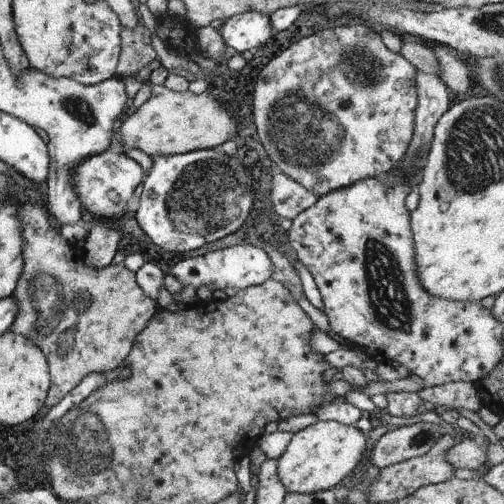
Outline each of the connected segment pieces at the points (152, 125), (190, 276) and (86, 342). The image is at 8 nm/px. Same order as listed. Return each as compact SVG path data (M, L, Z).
M153 85L152 96L137 108L136 112L123 121L120 128L120 140L127 149L138 148L148 156L176 155L197 150L213 149L227 140L236 139L236 120L223 106L222 98L212 87L201 94L191 91L176 92L164 85Z
M250 244L236 245L181 260L175 266L170 267L169 274L174 276L182 286L194 286L196 290L200 286L208 286L212 290L214 288L223 291L226 288L242 290L272 279L274 264L263 248Z
M40 204L21 205L18 218L22 218L22 238L26 246L22 248L24 270L12 294L16 298L18 314L10 329L14 334L30 338L44 352L50 375L45 405L51 409L88 374L104 373L120 367L130 354L134 339L151 323L160 307L158 302L154 302L153 298L142 292L135 272L128 270L124 263L110 263L104 268L90 268L86 265L84 251L62 236L59 228L51 220L51 214Z

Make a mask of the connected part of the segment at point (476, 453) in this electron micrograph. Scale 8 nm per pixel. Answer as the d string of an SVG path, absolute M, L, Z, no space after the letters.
M465 439L463 441L457 440L450 450L446 450L444 458L446 462L454 468L454 470L477 470L482 471L487 468L487 448L478 446L474 440Z

